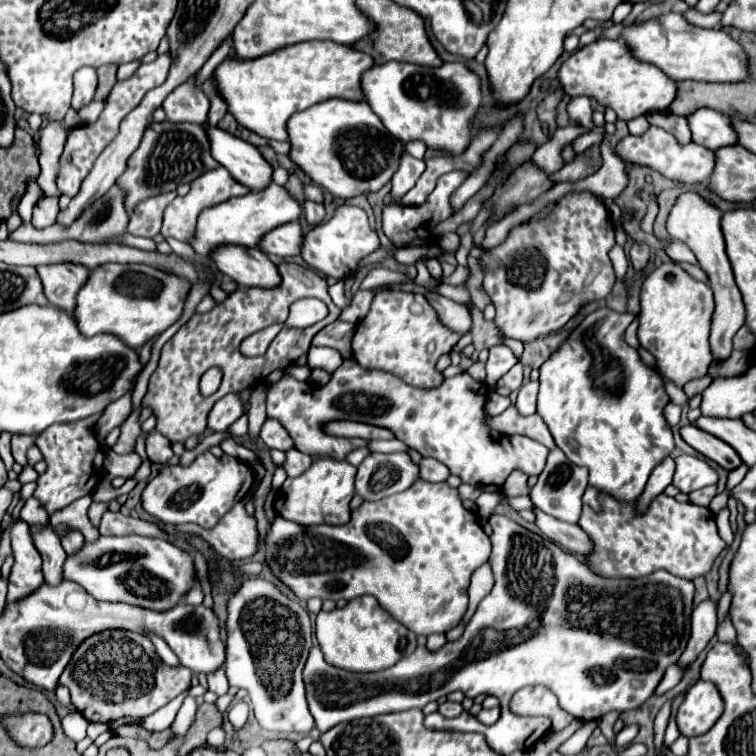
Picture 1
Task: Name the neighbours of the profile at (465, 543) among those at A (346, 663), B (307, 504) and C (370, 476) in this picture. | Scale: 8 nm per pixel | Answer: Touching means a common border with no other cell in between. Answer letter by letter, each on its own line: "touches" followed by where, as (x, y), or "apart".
A: touches (385, 610)
B: touches (315, 524)
C: touches (392, 494)

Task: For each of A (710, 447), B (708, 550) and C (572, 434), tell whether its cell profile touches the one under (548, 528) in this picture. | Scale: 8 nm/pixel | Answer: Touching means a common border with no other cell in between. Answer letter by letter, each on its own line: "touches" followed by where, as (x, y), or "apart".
A: apart
B: touches (589, 536)
C: apart

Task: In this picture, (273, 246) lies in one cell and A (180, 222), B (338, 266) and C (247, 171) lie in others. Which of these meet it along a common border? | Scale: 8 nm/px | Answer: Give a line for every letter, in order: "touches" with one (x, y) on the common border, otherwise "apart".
A: apart
B: touches (302, 244)
C: apart

